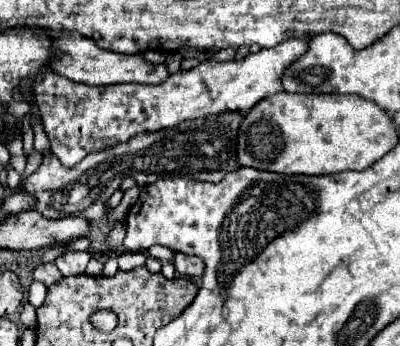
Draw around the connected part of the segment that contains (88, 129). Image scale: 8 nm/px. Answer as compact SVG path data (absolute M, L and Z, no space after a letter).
M304 36L298 40L284 40L282 44L274 48L262 48L256 54L248 54L244 60L230 60L230 62L214 62L206 60L200 66L184 72L176 72L168 76L162 84L114 84L114 86L86 86L72 80L66 80L54 72L38 74L36 76L36 102L42 114L44 132L50 140L50 152L62 160L64 166L78 164L84 156L90 152L106 150L116 144L128 142L132 136L142 132L158 132L166 128L174 128L180 122L206 118L210 114L222 114L222 112L248 112L256 102L264 100L270 94L282 92L282 72L286 70L286 64L290 60L296 60L302 52L306 52L306 44L312 36Z

